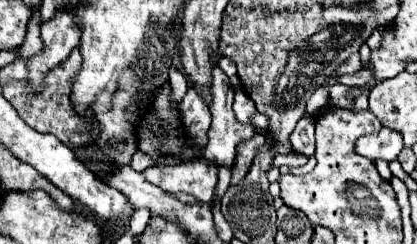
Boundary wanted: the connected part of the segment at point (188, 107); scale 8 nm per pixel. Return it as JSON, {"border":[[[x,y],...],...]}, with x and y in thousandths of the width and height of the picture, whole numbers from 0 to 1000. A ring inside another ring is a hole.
{"border":[[[456,352],[446,393],[436,402],[436,500],[446,525],[446,549],[465,566],[465,598],[494,598],[499,525],[504,525],[504,451],[484,385],[475,385],[470,352]]]}

